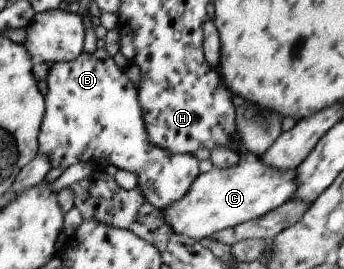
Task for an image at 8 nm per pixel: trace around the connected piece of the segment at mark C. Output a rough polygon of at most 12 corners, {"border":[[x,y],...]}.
{"border":[[258,157],[198,172],[160,210],[199,241],[292,199],[293,169]]}

